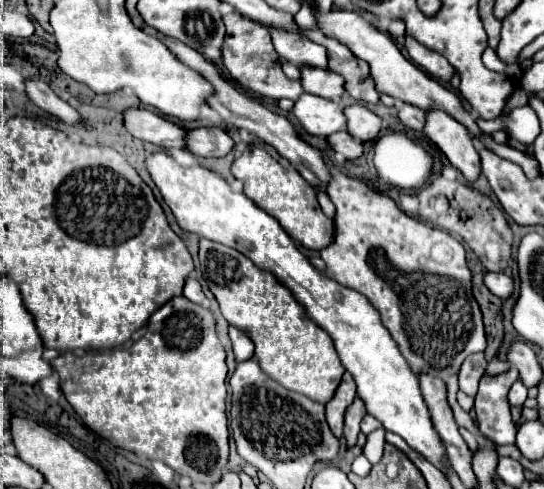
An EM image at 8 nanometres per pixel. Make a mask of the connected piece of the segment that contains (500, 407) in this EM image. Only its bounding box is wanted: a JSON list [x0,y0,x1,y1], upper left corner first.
[475,369,517,445]

